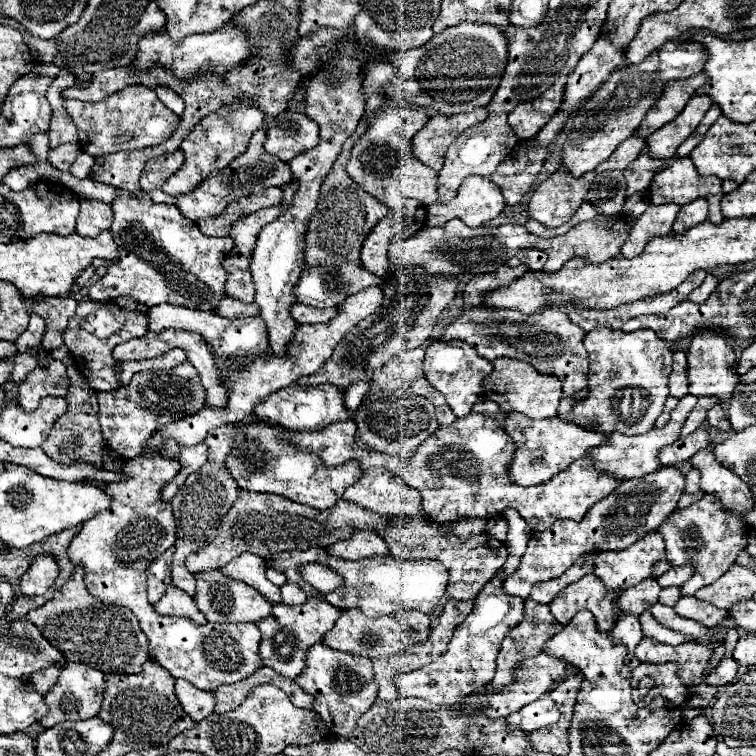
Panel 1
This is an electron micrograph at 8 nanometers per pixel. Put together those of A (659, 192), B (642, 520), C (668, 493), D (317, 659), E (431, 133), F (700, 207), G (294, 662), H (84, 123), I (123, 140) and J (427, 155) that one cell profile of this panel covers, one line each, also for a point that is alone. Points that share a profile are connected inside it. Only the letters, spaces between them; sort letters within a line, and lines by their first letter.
A
B C
D
E J
F
G
H I

